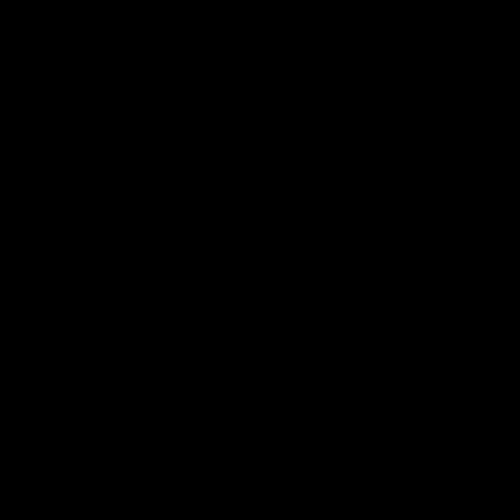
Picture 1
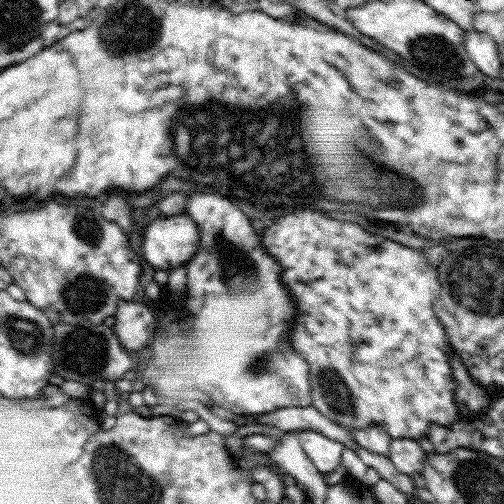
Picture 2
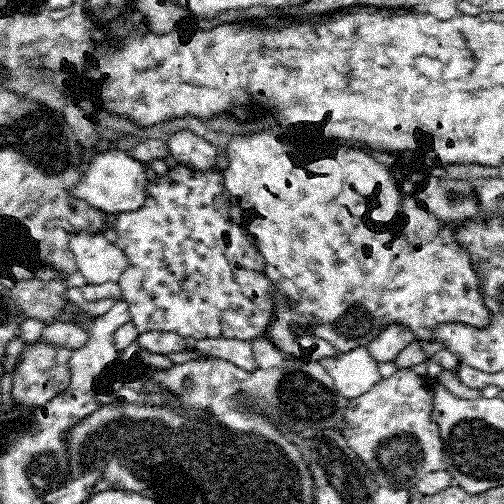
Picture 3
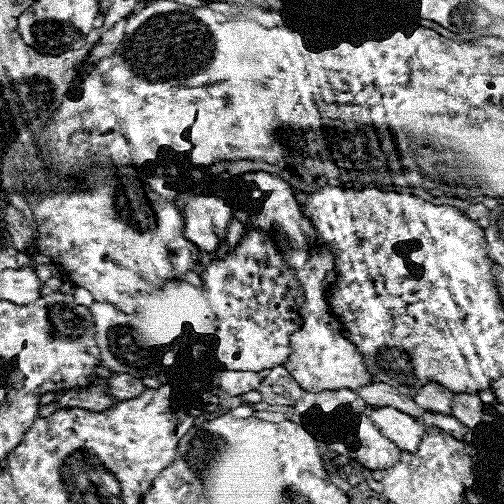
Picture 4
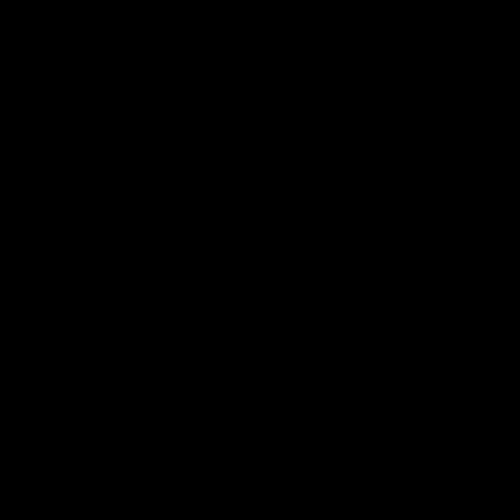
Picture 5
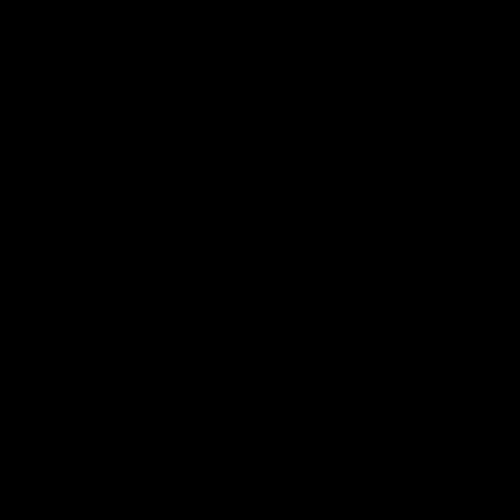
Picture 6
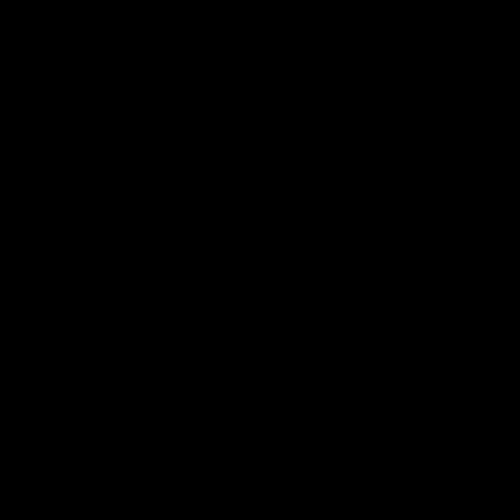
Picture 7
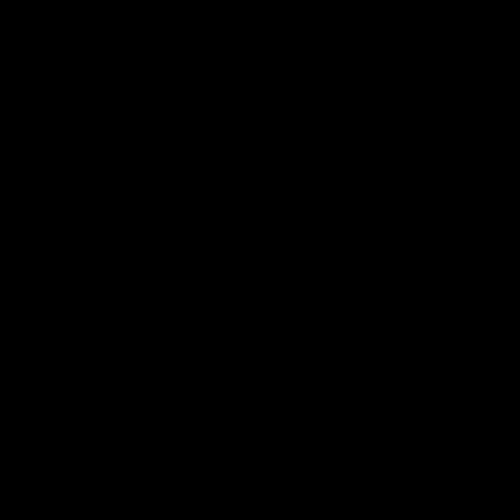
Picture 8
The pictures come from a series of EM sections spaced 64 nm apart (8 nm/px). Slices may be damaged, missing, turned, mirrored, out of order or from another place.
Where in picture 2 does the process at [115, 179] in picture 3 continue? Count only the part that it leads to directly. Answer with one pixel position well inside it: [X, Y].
[171, 244]

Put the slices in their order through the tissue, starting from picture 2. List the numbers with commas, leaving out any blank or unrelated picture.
2, 4, 3

